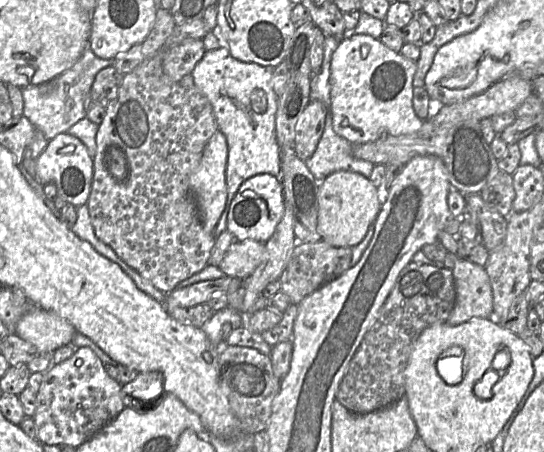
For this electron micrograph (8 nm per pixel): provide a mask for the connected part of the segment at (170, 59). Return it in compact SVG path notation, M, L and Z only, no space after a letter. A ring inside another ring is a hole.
M187 39L167 52L163 60L163 72L170 81L177 82L191 74L205 53L202 39Z

